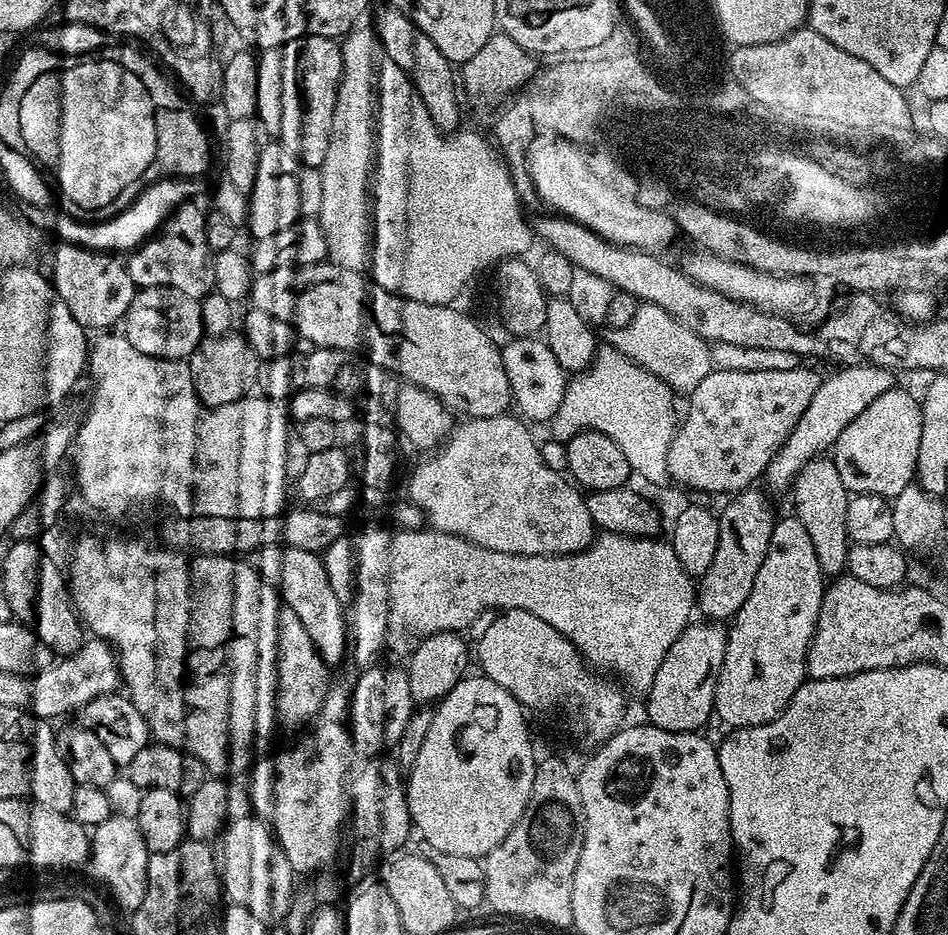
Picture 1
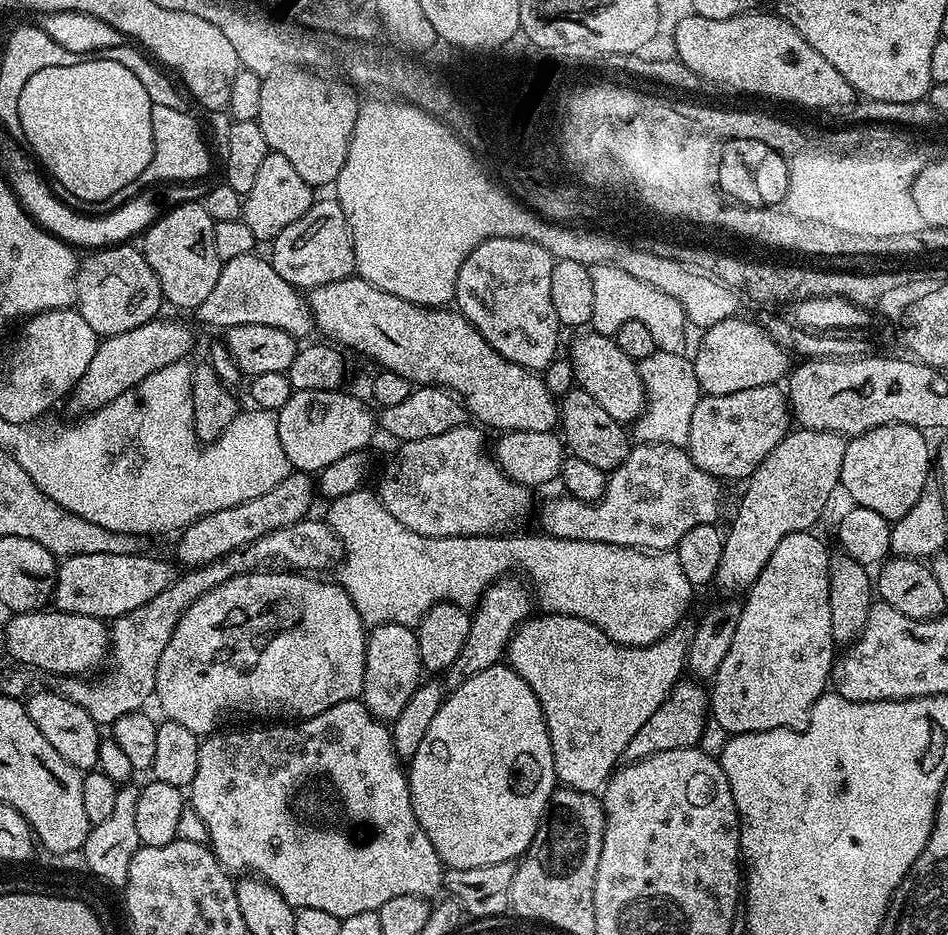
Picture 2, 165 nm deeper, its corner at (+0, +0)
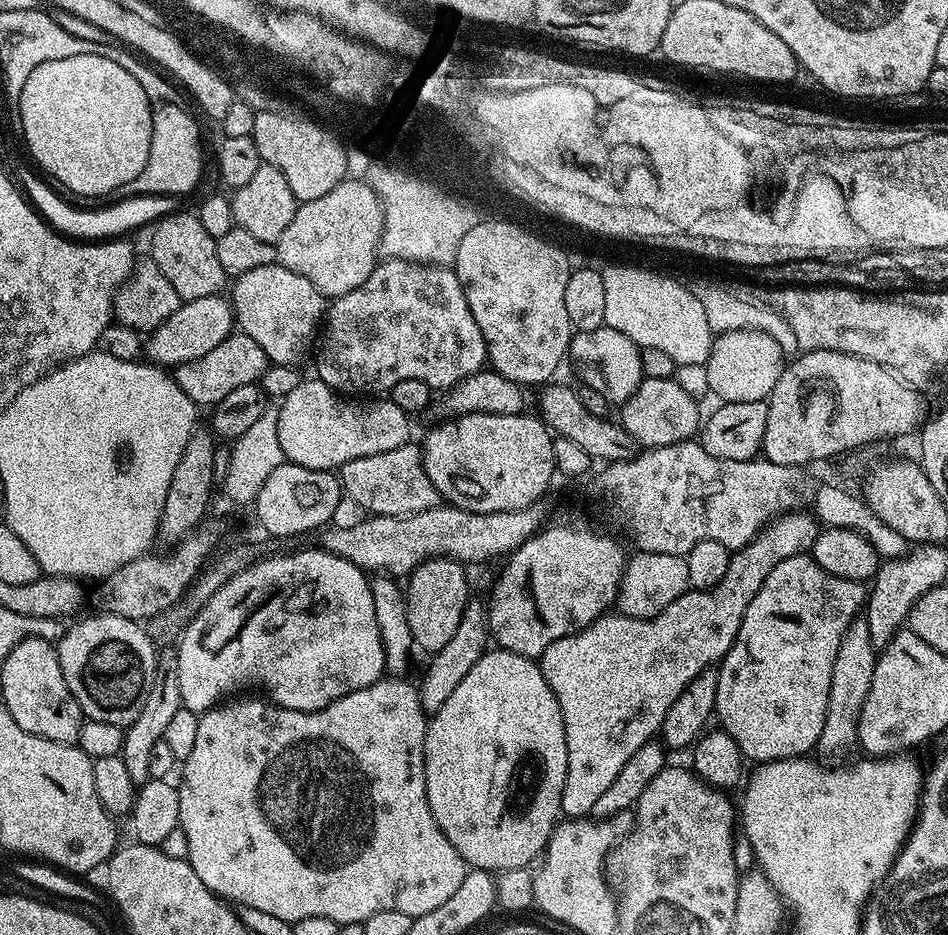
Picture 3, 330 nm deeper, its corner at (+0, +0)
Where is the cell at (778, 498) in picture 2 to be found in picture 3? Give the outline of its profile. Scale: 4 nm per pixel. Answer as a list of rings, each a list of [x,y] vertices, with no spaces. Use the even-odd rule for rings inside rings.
[[[807,511],[785,512],[777,516],[772,523],[767,524],[750,543],[732,552],[730,566],[726,570],[722,582],[718,582],[718,586],[707,590],[689,590],[684,592],[682,598],[670,602],[670,606],[666,606],[666,610],[662,610],[662,614],[658,614],[649,620],[630,618],[619,614],[599,616],[593,624],[586,626],[580,632],[572,632],[566,638],[558,638],[558,642],[550,642],[550,646],[546,646],[544,653],[538,657],[538,663],[542,674],[546,678],[546,682],[550,686],[550,690],[554,690],[554,698],[558,698],[560,709],[562,710],[562,722],[566,730],[568,777],[564,783],[562,802],[560,803],[560,811],[565,817],[584,818],[591,813],[594,802],[598,802],[598,797],[614,783],[614,778],[618,778],[618,770],[622,770],[622,766],[626,766],[627,760],[638,751],[638,746],[642,746],[646,741],[653,739],[661,731],[666,712],[674,705],[674,700],[678,698],[678,694],[681,694],[682,690],[686,689],[686,686],[689,686],[690,682],[694,681],[694,678],[697,678],[703,671],[719,665],[720,661],[723,660],[724,655],[730,650],[730,646],[742,626],[742,618],[746,614],[746,606],[750,606],[750,601],[754,599],[754,594],[758,594],[758,590],[762,590],[762,582],[766,582],[767,576],[770,575],[770,570],[774,570],[774,566],[778,566],[778,562],[786,562],[786,558],[794,558],[795,556],[811,553],[820,530],[821,525],[816,517]]]

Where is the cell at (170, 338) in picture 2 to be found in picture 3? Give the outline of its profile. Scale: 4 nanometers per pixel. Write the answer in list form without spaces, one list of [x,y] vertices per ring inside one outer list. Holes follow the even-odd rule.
[[[223,295],[207,296],[185,300],[147,337],[147,359],[157,366],[165,369],[175,369],[178,364],[194,362],[194,358],[202,358],[202,354],[214,350],[214,346],[226,342],[226,338],[234,332],[234,317],[232,305]]]

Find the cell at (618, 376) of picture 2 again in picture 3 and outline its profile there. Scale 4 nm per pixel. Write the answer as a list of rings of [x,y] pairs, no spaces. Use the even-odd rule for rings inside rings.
[[[645,378],[640,381],[638,390],[634,390],[634,394],[630,394],[628,401],[619,405],[618,412],[620,412],[620,416],[618,415],[618,423],[626,430],[626,434],[630,434],[630,438],[636,440],[641,449],[670,446],[683,440],[691,440],[701,431],[702,412],[700,416],[700,408],[696,404],[699,404],[697,397],[686,394],[686,390],[682,390],[682,386],[678,386],[675,378],[671,380],[666,378]]]

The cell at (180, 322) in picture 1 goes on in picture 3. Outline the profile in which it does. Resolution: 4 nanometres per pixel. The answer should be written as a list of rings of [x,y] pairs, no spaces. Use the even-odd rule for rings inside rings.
[[[274,263],[270,266],[258,266],[258,270],[250,270],[247,274],[235,277],[230,295],[232,314],[239,331],[262,346],[262,350],[272,364],[290,364],[293,366],[303,365],[303,360],[313,351],[318,340],[318,333],[322,328],[322,321],[326,316],[326,297],[302,274],[294,274],[294,270],[286,270],[281,264]]]

